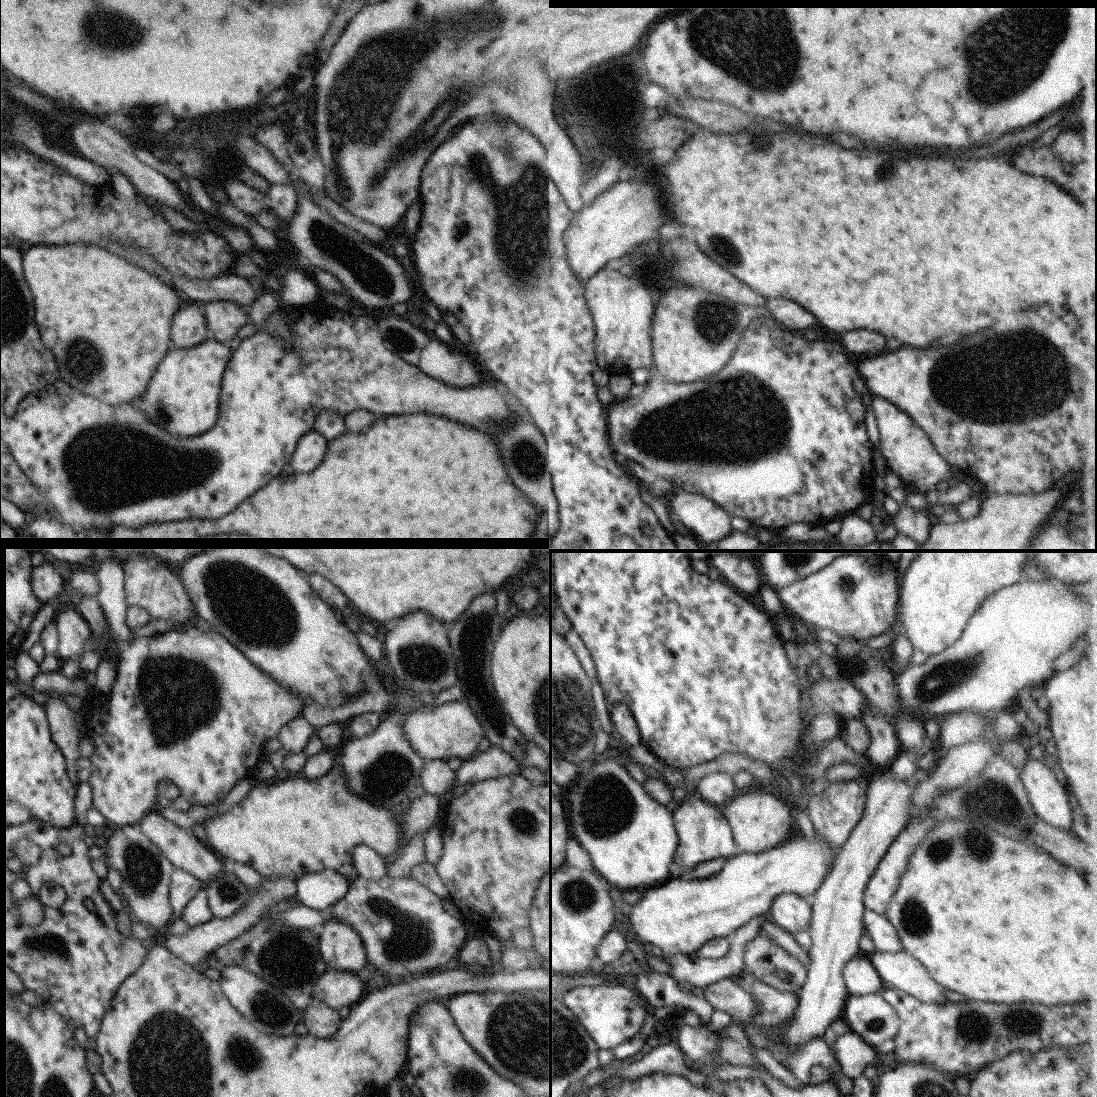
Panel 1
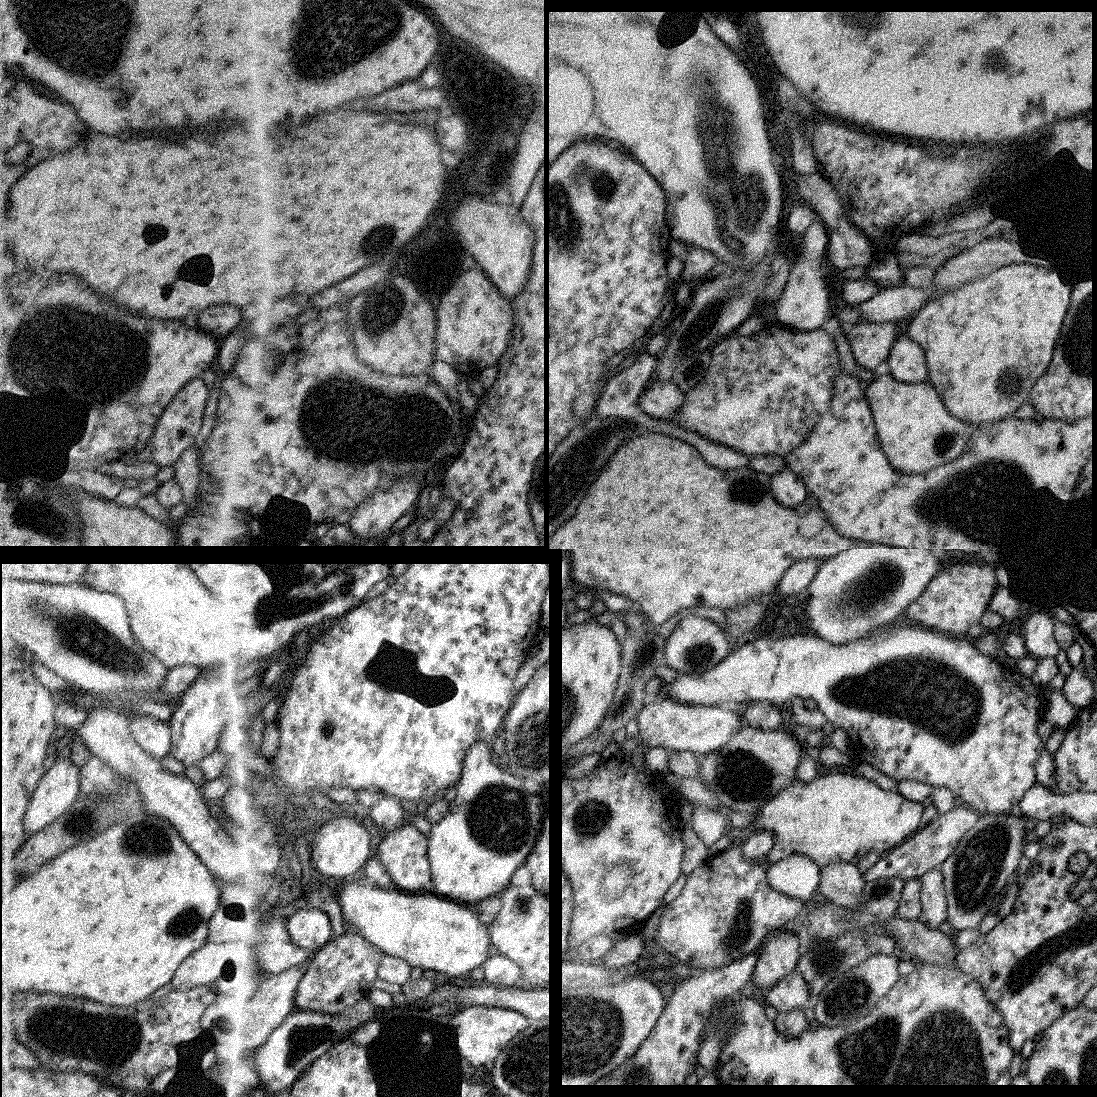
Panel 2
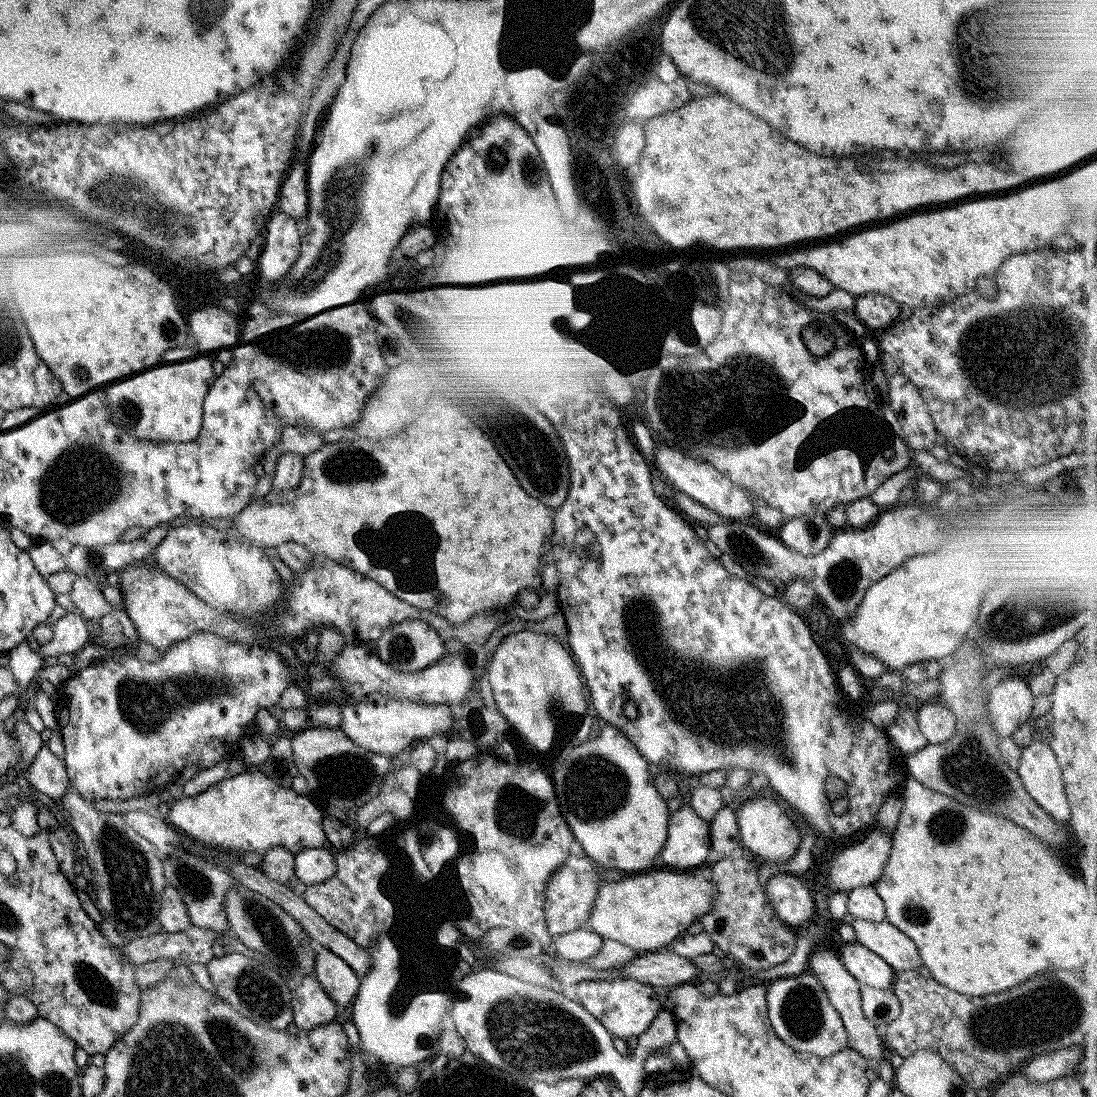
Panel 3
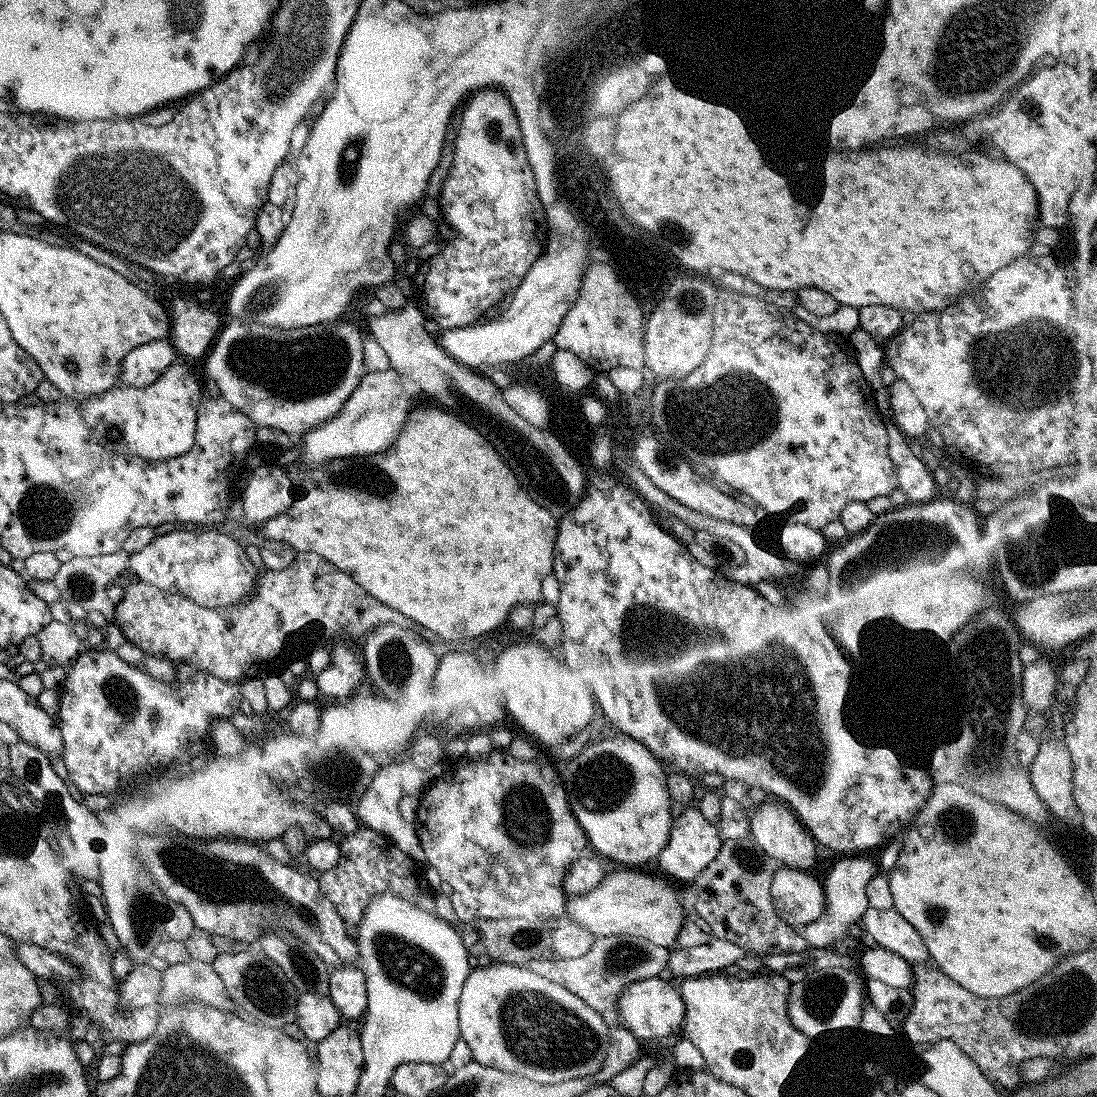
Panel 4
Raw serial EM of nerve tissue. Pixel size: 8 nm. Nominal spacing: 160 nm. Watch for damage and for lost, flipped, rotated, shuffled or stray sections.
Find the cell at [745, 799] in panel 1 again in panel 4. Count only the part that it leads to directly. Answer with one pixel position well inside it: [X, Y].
[784, 837]

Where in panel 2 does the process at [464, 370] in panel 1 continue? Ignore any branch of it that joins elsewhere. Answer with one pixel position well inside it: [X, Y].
[661, 400]

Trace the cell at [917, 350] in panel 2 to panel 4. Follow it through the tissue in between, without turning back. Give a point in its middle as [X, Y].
[143, 367]

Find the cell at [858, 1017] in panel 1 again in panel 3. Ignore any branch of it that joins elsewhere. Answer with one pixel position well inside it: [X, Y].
[881, 1006]

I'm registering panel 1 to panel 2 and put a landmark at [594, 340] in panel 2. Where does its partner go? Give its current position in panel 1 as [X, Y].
[497, 310]

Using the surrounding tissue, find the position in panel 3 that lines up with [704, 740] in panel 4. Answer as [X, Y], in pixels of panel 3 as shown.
[695, 740]

